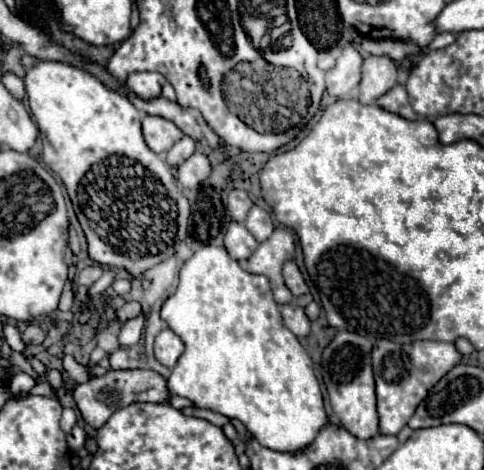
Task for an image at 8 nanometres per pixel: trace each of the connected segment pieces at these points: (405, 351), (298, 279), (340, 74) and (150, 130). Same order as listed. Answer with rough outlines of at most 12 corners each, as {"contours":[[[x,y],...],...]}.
{"contours":[[[373,343],[379,429],[397,435],[461,363],[453,343]],[[295,263],[283,267],[287,289],[295,297],[309,291]],[[347,47],[331,67],[327,91],[349,95],[361,81],[361,53]],[[143,117],[143,137],[155,153],[183,135],[173,121]]]}

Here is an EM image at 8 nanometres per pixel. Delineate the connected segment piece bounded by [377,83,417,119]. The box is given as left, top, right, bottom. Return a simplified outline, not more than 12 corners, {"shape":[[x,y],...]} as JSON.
{"shape":[[399,83],[377,105],[405,119],[417,119],[407,91]]}

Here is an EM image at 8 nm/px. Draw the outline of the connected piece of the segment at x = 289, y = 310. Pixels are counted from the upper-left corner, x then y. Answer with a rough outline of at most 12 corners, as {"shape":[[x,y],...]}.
{"shape":[[297,303],[281,305],[283,325],[295,335],[309,333],[305,309]]}

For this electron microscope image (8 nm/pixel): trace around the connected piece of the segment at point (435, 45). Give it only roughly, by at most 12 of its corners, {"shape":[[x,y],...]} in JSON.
{"shape":[[439,33],[429,49],[445,49],[458,33]]}

